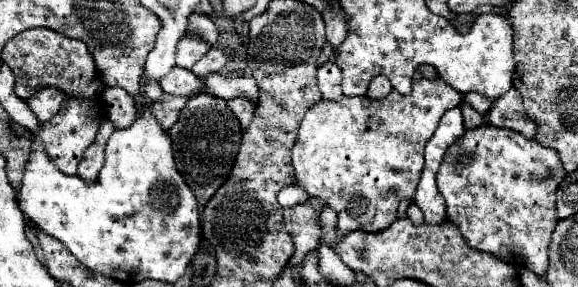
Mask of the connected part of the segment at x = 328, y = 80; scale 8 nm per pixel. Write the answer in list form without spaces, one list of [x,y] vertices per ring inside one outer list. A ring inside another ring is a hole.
[[[324,63],[318,69],[318,87],[320,87],[324,99],[336,101],[342,97],[340,81],[342,81],[342,71],[334,63]]]

